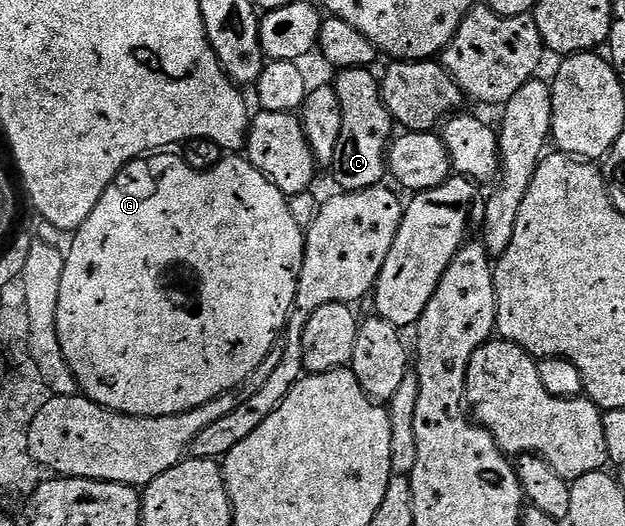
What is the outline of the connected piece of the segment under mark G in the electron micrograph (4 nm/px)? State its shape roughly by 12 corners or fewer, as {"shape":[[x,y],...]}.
{"shape":[[240,154],[131,160],[66,248],[77,389],[169,416],[281,339],[306,232]]}

